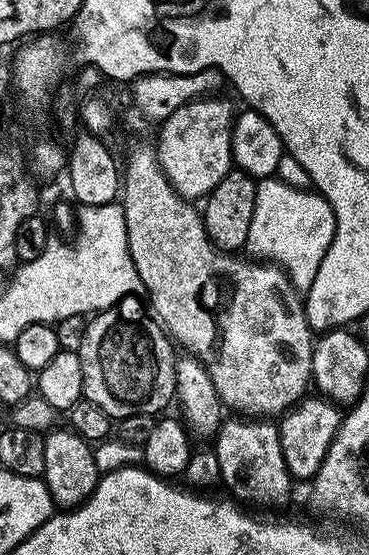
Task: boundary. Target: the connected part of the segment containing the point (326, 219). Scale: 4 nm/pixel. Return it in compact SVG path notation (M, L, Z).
M278 178L260 179L256 186L256 207L244 249L254 261L284 269L295 289L306 294L316 283L317 273L336 239L335 210L323 195L287 185Z

